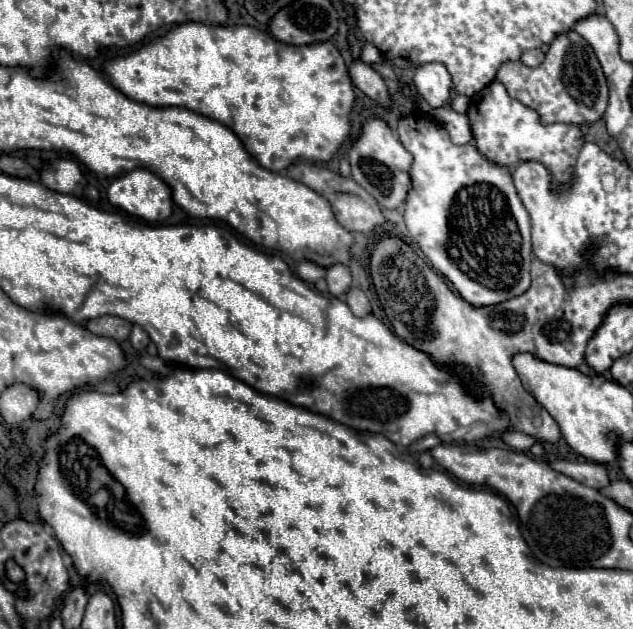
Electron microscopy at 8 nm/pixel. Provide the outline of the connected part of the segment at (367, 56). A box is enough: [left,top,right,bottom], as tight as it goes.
[360,45,382,64]

